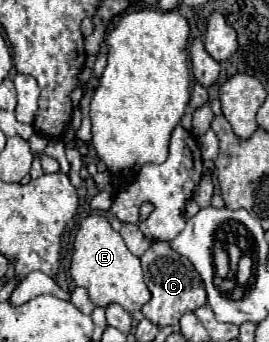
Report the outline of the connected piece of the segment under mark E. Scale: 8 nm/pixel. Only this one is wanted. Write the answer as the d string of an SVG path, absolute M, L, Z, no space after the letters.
M89 215L87 219L81 221L71 257L71 277L77 287L87 289L89 299L97 307L117 303L127 313L135 313L151 299L151 293L143 281L143 269L139 257L135 257L127 249L123 237L101 215Z

